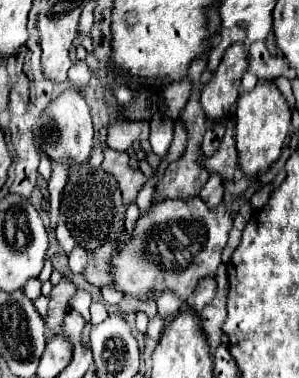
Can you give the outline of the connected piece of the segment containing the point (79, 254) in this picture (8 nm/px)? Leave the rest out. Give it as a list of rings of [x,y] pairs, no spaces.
[[[74,246],[68,260],[70,260],[70,270],[74,274],[84,274],[84,270],[86,270],[86,266],[90,262],[90,252],[86,248],[82,248],[82,246]]]

